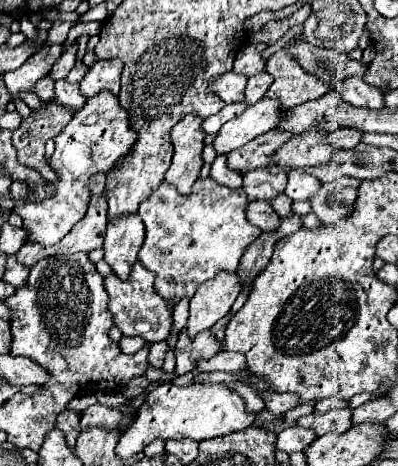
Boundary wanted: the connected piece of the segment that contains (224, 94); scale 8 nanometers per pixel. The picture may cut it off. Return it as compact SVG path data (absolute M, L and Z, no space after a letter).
M228 71L220 77L214 79L214 83L210 85L210 91L214 95L218 95L226 105L228 103L244 103L244 89L246 89L246 81L248 77L238 75L234 71Z

